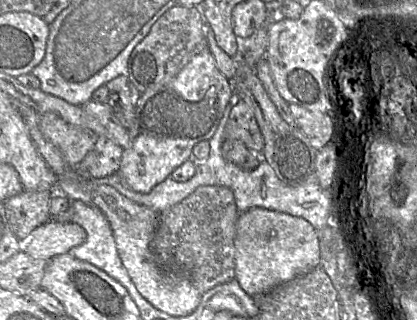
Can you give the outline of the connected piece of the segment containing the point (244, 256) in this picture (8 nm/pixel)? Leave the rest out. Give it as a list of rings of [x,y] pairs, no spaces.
[[[253,207],[240,213],[235,231],[235,279],[252,298],[320,267],[317,230],[304,218]]]

